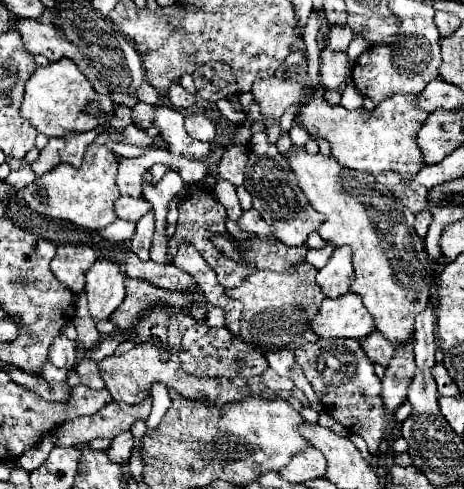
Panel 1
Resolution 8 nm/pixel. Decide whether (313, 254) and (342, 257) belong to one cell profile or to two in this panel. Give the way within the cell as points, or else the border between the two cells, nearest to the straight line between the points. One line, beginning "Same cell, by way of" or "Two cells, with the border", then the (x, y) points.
Two cells, with the border (317, 271), (319, 271), (322, 267), (326, 266), (326, 263), (330, 260), (332, 253), (335, 251), (335, 248)

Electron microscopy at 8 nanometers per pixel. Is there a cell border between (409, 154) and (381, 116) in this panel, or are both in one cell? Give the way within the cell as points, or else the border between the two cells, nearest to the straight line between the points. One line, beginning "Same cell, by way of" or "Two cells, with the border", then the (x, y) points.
Same cell, by way of (385, 142)

